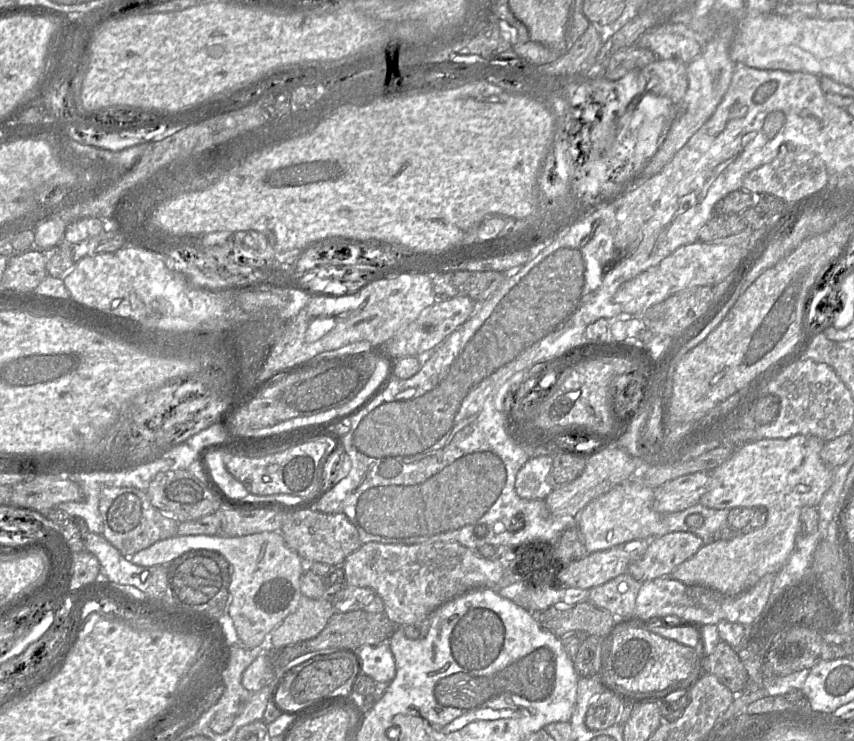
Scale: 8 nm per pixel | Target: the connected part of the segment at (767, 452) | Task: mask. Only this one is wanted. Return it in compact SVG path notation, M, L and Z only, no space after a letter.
M795 435L787 439L761 439L733 451L728 460L709 473L708 489L700 504L719 510L764 507L767 510L766 523L758 529L746 529L732 540L703 545L695 555L675 568L670 577L686 585L706 586L724 595L735 596L753 587L766 574L778 573L794 549L801 510L804 507L817 508L832 484L833 469L820 457L825 443L815 436Z

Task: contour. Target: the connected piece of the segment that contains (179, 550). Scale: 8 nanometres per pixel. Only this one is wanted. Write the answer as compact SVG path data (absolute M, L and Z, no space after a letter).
M264 531L244 536L174 535L155 542L130 560L151 567L169 563L190 550L216 551L232 565L229 584L229 615L245 647L256 647L265 636L298 607L302 593L300 577L307 563L285 543L280 531Z

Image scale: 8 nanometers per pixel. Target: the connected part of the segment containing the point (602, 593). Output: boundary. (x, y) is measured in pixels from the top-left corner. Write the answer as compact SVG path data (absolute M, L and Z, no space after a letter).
M625 573L601 586L590 589L588 601L608 611L616 618L633 614L636 597L642 583Z

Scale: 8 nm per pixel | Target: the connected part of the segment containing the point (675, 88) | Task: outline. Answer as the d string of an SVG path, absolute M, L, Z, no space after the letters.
M657 58L641 68L646 80L646 91L667 97L678 106L687 91L687 64L677 60Z

